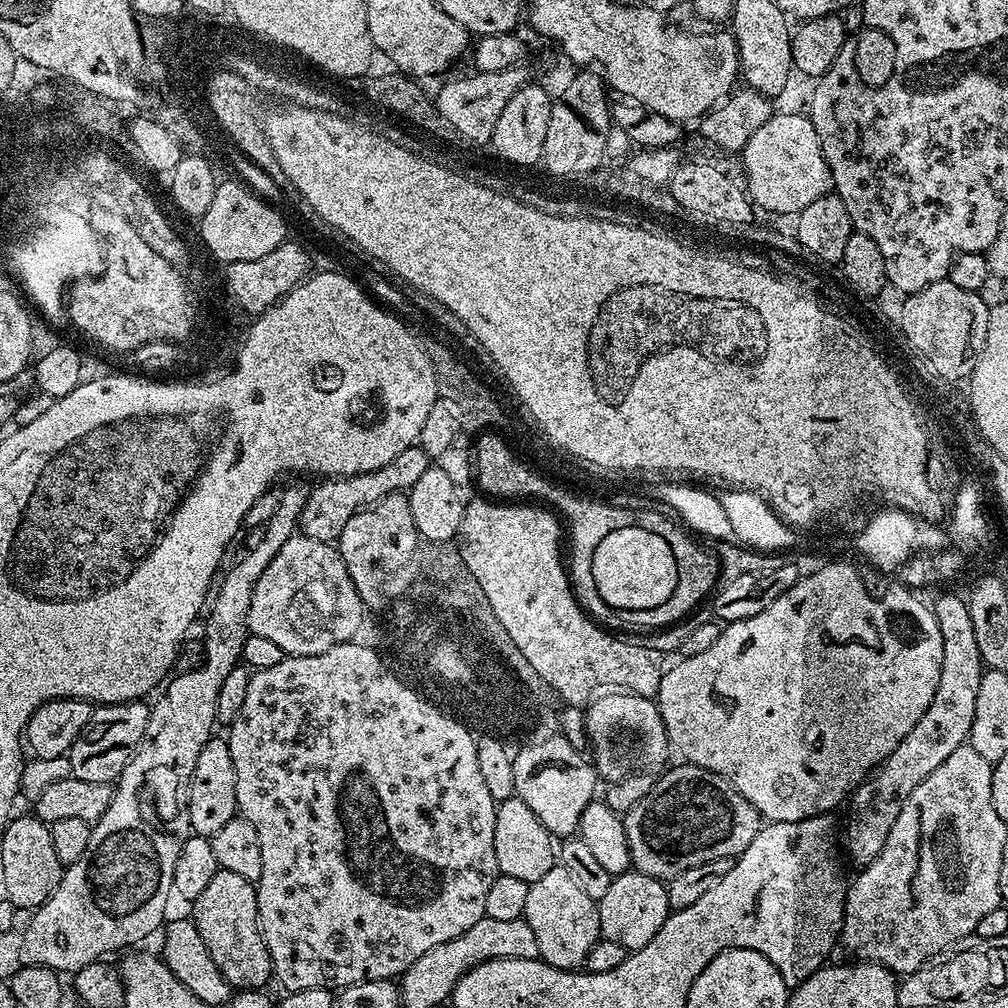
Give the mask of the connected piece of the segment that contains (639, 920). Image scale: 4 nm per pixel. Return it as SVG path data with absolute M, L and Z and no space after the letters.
M635 870L614 876L610 882L610 890L606 890L606 895L598 901L598 907L601 937L610 942L618 942L618 946L629 950L646 946L646 942L650 942L650 938L658 934L670 914L665 881L655 880L654 877Z

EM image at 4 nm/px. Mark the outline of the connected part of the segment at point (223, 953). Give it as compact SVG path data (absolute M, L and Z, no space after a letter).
M218 870L191 908L191 919L198 926L198 934L202 934L202 942L210 958L214 958L214 966L218 966L233 989L263 989L264 983L273 979L270 954L260 933L256 885L253 881L239 874Z

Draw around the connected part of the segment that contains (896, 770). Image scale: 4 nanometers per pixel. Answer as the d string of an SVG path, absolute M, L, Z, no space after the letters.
M948 592L945 596L937 598L934 611L938 630L942 630L942 674L938 674L938 690L934 690L934 698L930 706L926 706L926 714L922 714L922 718L914 722L914 730L910 730L910 734L906 734L906 738L902 738L898 746L894 746L894 750L884 759L883 764L875 769L874 774L869 775L864 783L858 785L846 804L848 821L845 822L844 828L842 824L842 848L843 851L844 848L848 851L848 856L856 863L857 869L870 866L870 862L874 862L874 858L882 854L882 846L886 846L886 838L890 838L890 829L894 827L898 814L902 814L906 798L910 798L910 794L914 794L914 790L918 790L918 786L926 782L926 778L930 778L930 774L934 774L934 770L938 770L938 766L942 766L942 762L946 762L946 758L950 758L954 750L965 747L970 726L974 722L974 705L978 702L978 682L982 682L986 669L982 654L978 654L978 642L967 599L963 595L955 596L954 593Z

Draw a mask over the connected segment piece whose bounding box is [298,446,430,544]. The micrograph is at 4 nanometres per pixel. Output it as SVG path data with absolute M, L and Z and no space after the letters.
M413 446L402 450L402 454L398 454L394 462L374 472L364 472L361 476L325 479L313 487L298 521L299 531L323 544L332 544L338 540L343 526L355 516L356 512L375 506L388 495L407 493L426 474L429 467L428 455L418 446Z

